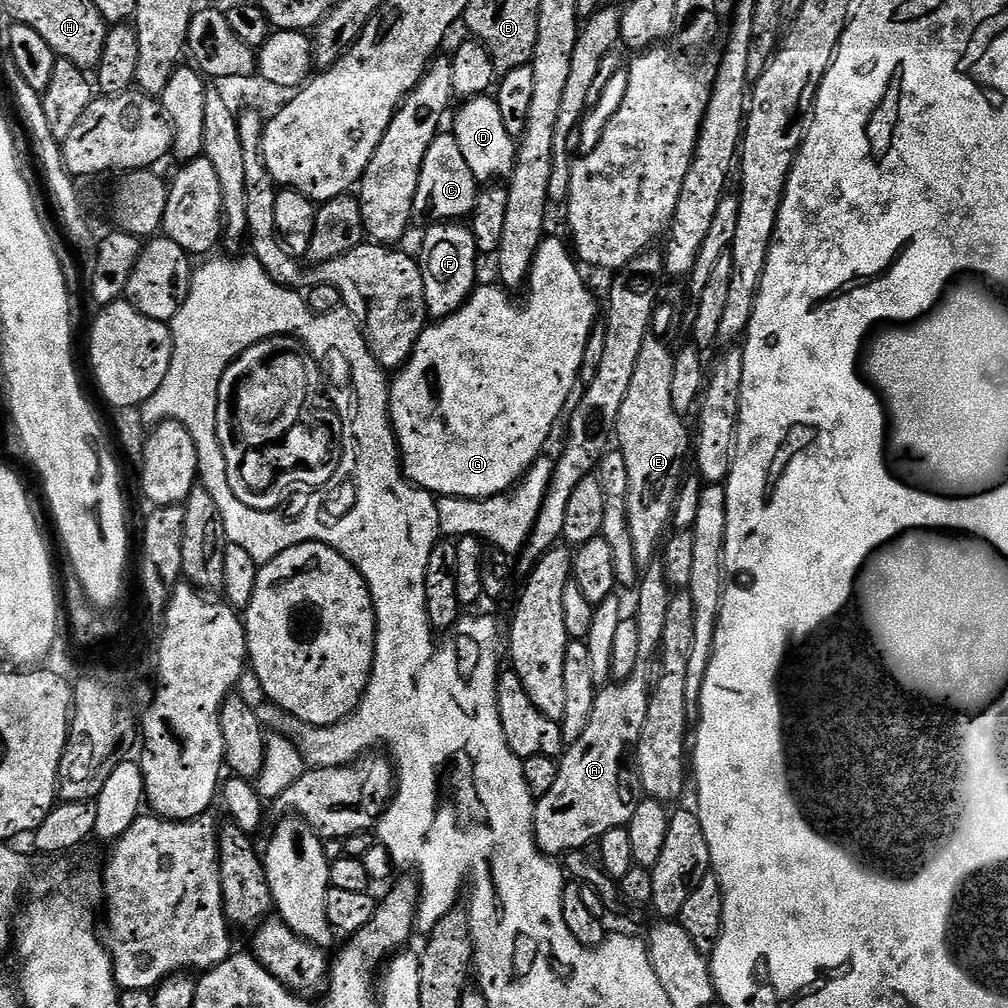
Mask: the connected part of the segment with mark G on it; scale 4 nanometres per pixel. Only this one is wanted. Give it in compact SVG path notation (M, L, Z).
M552 234L545 235L536 251L536 257L532 263L532 273L528 275L526 285L528 297L525 298L524 305L515 304L508 297L511 295L503 287L477 287L468 297L468 301L453 316L448 316L439 322L429 323L425 327L424 333L418 338L418 342L404 367L393 375L396 377L391 377L388 389L388 414L392 417L392 431L396 433L396 442L400 446L400 463L404 475L417 488L425 488L435 497L453 496L458 499L484 500L502 496L509 490L516 488L518 482L527 474L528 468L545 451L544 443L547 442L552 427L559 422L560 415L562 415L562 420L574 393L577 391L576 379L580 376L580 367L585 367L586 364L584 359L586 346L590 342L590 334L592 329L597 327L598 317L602 312L601 305L599 308L595 298L588 293L588 284L584 281L583 274L580 273L582 271L581 265L570 251L569 245L565 241L564 244Z

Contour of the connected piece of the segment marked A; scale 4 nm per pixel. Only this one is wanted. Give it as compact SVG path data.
M640 670L628 680L609 683L597 691L586 730L559 757L557 778L550 792L535 801L532 828L545 857L560 858L566 852L587 849L591 840L599 841L606 830L625 827L632 819L634 804L624 797L620 763L624 751L636 745L642 734L649 695L650 680Z

